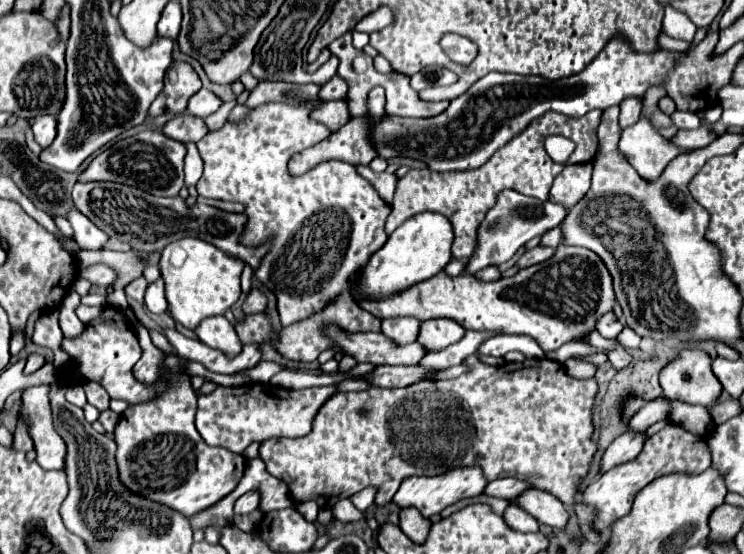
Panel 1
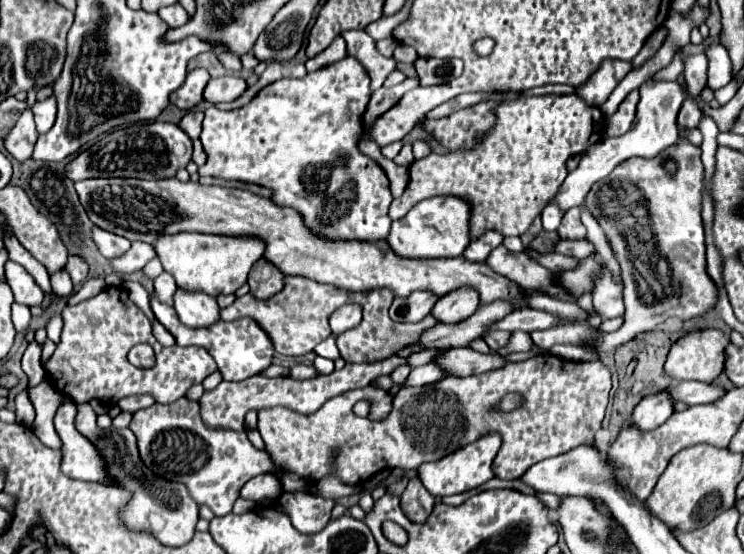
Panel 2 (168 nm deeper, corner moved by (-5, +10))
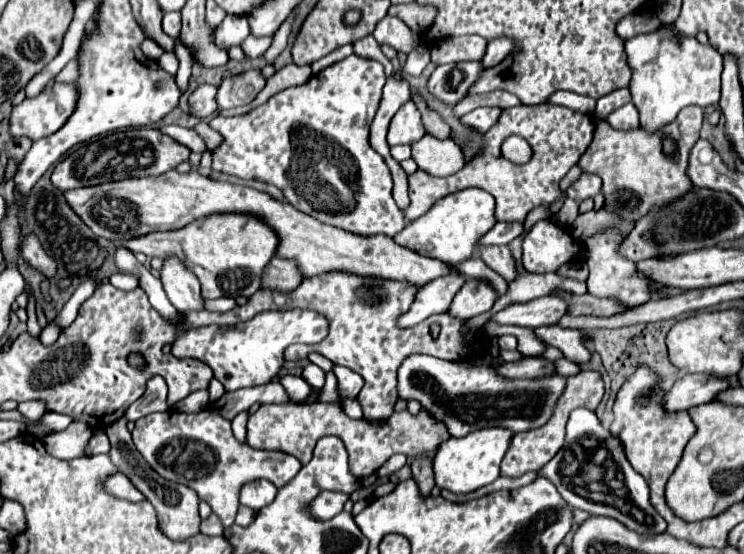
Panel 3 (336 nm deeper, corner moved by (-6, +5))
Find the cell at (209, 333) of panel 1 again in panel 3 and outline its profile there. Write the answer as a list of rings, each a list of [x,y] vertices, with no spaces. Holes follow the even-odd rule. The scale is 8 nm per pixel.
[[[176,258],[164,262],[160,270],[160,280],[164,284],[170,302],[176,306],[178,312],[188,314],[204,308],[204,298],[200,292],[198,278],[190,270],[186,270],[182,262],[176,262]]]

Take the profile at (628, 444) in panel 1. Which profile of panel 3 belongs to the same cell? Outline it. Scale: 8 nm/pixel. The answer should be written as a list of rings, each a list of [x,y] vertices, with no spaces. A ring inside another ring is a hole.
[[[688,374],[684,378],[678,378],[662,398],[662,408],[666,412],[678,412],[688,410],[698,404],[712,402],[714,394],[718,390],[728,388],[726,380],[720,378],[702,378],[702,374]]]

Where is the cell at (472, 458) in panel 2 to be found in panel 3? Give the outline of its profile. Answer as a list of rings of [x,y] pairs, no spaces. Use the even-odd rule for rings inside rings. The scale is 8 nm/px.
[[[502,428],[476,430],[464,438],[450,438],[442,444],[434,456],[434,482],[440,490],[450,490],[454,494],[474,492],[500,476],[500,462],[508,450],[512,432]]]

